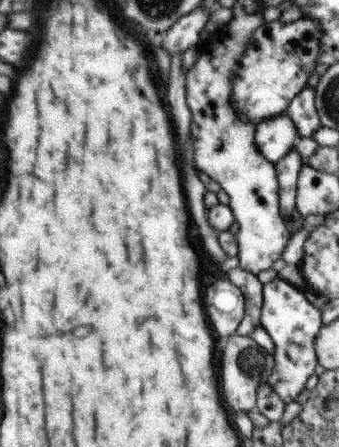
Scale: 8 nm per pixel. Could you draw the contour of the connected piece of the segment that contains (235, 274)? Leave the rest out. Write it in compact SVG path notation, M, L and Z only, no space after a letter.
M241 266L232 268L227 276L236 284L246 298L246 315L237 329L238 335L249 336L262 327L262 310L264 307L264 284L256 274L247 272Z

